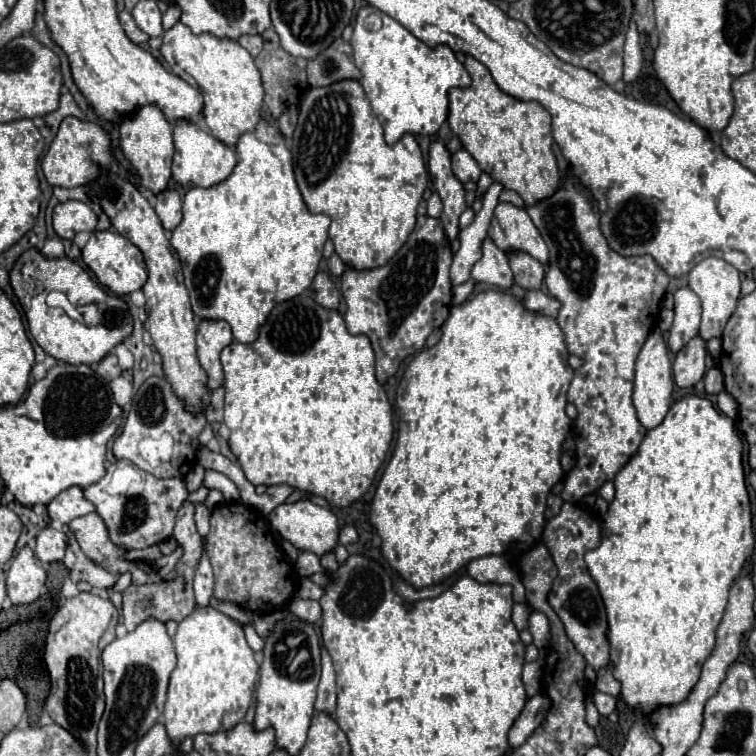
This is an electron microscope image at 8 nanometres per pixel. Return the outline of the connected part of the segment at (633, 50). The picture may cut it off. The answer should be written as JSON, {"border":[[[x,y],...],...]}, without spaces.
{"border":[[[631,21],[629,31],[627,31],[623,61],[625,61],[623,81],[631,83],[631,81],[635,81],[639,77],[639,71],[641,71],[641,65],[643,65],[643,55],[641,55],[641,45],[639,45],[639,33],[637,33],[637,27],[635,27],[633,21]]]}

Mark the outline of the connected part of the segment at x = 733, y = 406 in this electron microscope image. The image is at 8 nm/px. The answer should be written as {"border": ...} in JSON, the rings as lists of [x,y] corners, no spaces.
{"border":[[[721,391],[717,395],[717,407],[731,419],[737,419],[737,401],[727,393],[727,391]]]}

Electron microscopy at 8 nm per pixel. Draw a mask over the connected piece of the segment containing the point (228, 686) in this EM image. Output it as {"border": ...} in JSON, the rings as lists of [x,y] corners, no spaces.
{"border":[[[211,605],[195,607],[195,611],[179,623],[173,643],[177,651],[177,667],[171,673],[163,711],[163,723],[173,743],[179,745],[185,737],[227,731],[237,725],[249,709],[259,671],[241,623]]]}

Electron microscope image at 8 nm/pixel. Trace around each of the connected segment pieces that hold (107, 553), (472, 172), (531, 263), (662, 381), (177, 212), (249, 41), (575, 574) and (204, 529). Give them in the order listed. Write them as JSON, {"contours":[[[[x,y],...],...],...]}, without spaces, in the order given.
{"contours":[[[[89,513],[77,517],[69,523],[69,529],[75,533],[83,553],[99,567],[109,573],[125,573],[131,571],[133,585],[143,585],[149,581],[149,575],[135,563],[125,559],[125,549],[113,545],[109,539],[109,529],[97,513]]],[[[459,149],[457,153],[453,153],[453,173],[461,183],[467,183],[467,181],[479,181],[481,169],[477,161],[469,155],[469,151]]],[[[509,251],[509,265],[515,281],[525,289],[539,289],[545,277],[545,267],[525,251]]],[[[655,327],[645,345],[641,347],[637,361],[635,361],[635,391],[633,391],[633,405],[637,409],[637,417],[641,421],[641,425],[645,429],[653,429],[657,427],[663,417],[669,411],[671,405],[671,393],[673,393],[673,371],[671,371],[671,361],[667,355],[667,343],[659,331],[659,327]]],[[[165,189],[157,195],[155,213],[159,215],[163,227],[173,231],[181,223],[181,197],[175,189]]],[[[241,35],[239,45],[243,45],[253,57],[257,57],[263,47],[263,39],[261,39],[261,35]]],[[[563,503],[559,515],[547,521],[543,531],[543,543],[545,547],[549,547],[559,571],[547,595],[547,601],[563,621],[565,633],[569,635],[575,649],[585,657],[587,665],[591,665],[595,671],[599,671],[609,663],[609,641],[607,641],[609,625],[607,625],[605,605],[601,601],[601,595],[593,577],[587,571],[583,555],[589,549],[597,547],[599,539],[601,539],[599,519],[575,503]]],[[[203,503],[195,507],[195,521],[197,521],[197,529],[199,529],[203,541],[207,539],[207,533],[209,533],[209,517],[211,517],[211,511]]]]}

